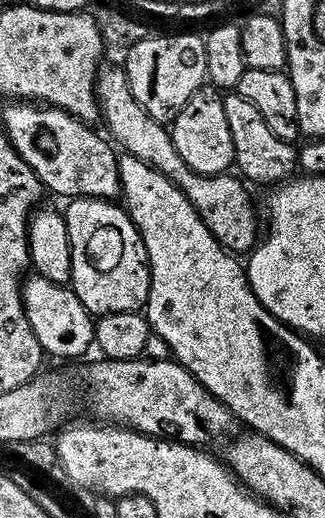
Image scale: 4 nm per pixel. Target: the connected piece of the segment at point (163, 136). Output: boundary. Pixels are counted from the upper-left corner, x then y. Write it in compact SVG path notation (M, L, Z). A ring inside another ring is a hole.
M119 64L106 65L96 75L96 99L100 102L102 122L108 128L107 136L121 150L124 148L123 152L127 156L142 159L142 163L162 171L166 179L173 181L186 195L186 199L190 199L194 211L198 211L202 223L206 223L210 235L218 239L221 247L236 255L247 254L257 244L258 233L256 237L256 209L244 190L245 182L239 176L232 177L228 173L211 177L186 167L186 163L182 163L182 155L178 155L178 150L174 148L169 126L163 121L155 121L146 107L134 99L128 75Z

